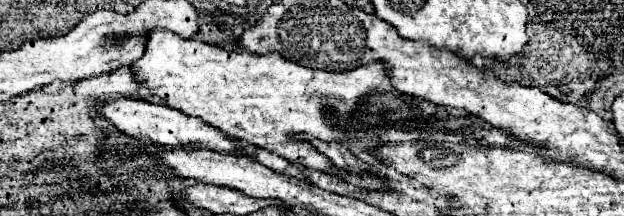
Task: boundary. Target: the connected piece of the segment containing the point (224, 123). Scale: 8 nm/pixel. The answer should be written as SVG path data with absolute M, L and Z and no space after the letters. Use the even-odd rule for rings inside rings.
M162 28L146 34L146 50L130 70L150 96L164 100L170 108L198 116L232 138L246 140L290 162L316 170L328 170L328 158L318 154L310 142L294 140L294 136L308 134L328 142L354 142L360 152L368 152L378 146L376 140L388 126L358 128L352 122L358 100L374 90L394 92L382 62L372 62L372 66L360 66L350 72L326 72L298 66L276 52L266 55L246 50L226 52L220 46L184 40ZM324 104L330 104L334 112L326 114Z

